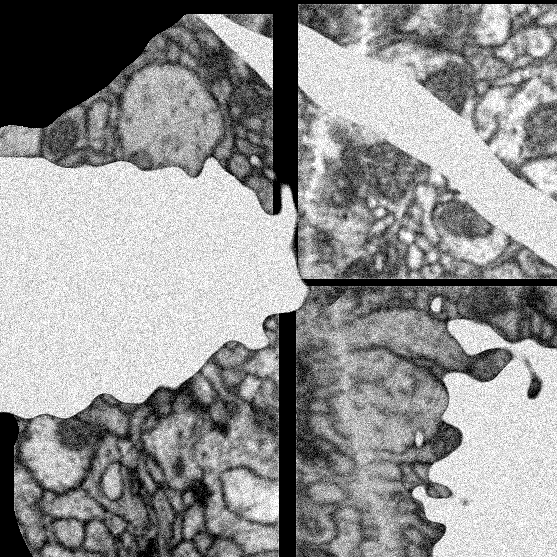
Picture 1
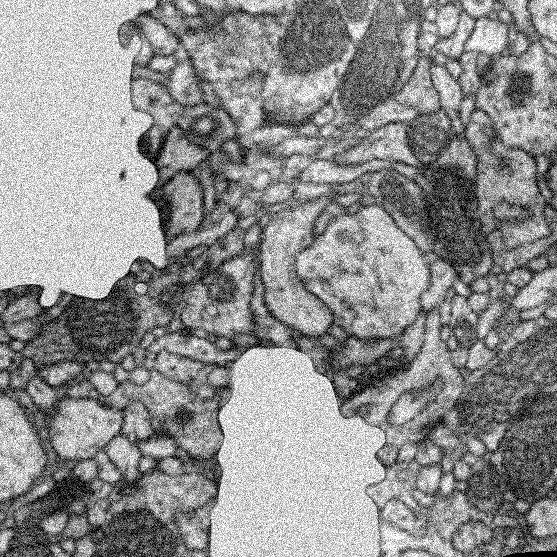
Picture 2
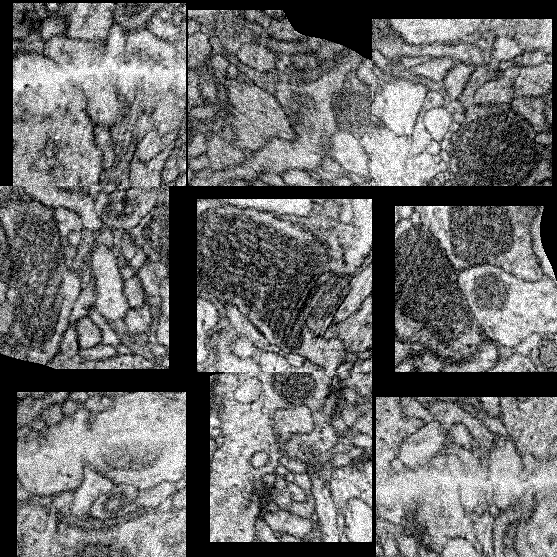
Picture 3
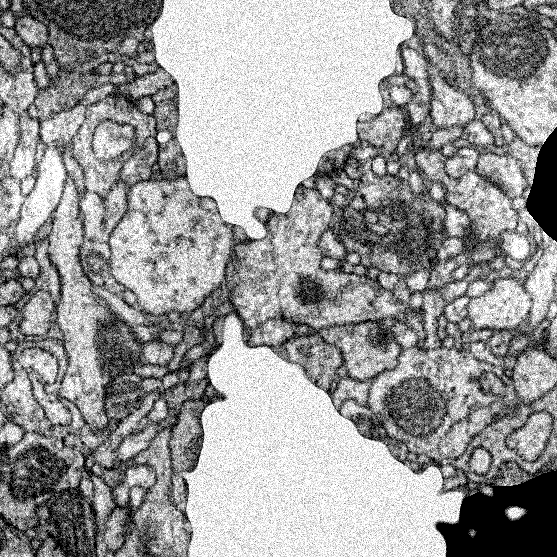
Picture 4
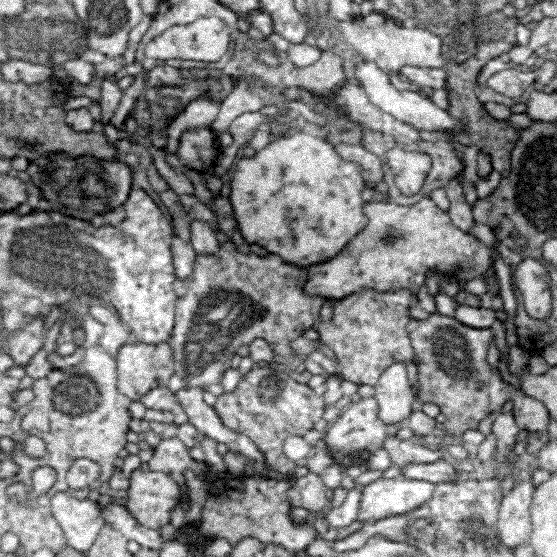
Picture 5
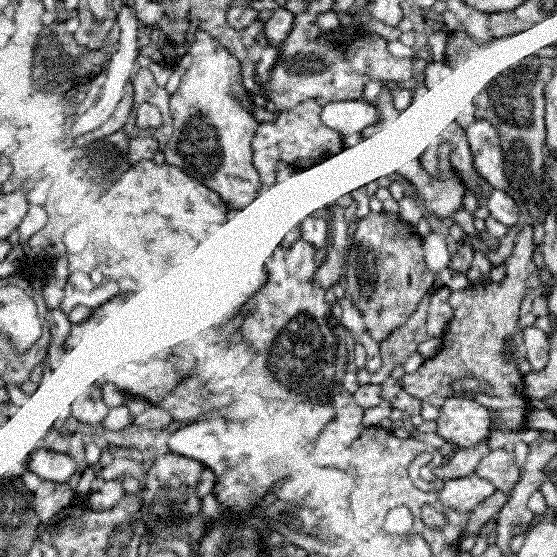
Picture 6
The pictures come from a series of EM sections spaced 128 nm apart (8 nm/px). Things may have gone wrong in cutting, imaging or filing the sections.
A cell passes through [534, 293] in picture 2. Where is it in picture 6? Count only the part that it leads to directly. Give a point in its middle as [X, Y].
[122, 64]

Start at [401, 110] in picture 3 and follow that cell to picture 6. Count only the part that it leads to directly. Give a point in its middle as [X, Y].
[349, 117]

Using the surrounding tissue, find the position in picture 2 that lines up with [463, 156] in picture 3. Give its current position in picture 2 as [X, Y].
[124, 340]

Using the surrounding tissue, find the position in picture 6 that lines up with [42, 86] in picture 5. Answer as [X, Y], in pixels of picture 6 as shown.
[55, 546]

